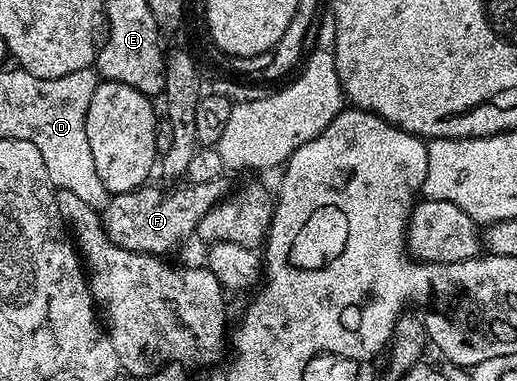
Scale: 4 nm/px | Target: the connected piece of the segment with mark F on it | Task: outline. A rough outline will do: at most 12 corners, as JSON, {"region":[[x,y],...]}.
{"region":[[227,179],[118,192],[102,210],[122,250],[165,254],[230,194]]}

